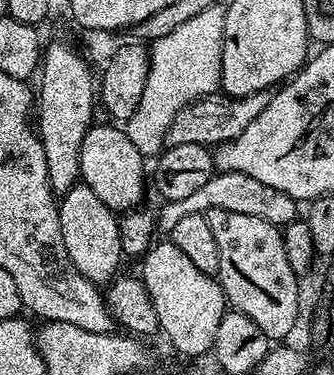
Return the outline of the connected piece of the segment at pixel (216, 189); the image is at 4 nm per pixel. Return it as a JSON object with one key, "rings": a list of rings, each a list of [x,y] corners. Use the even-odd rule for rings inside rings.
{"rings":[[[217,172],[209,181],[199,186],[187,198],[170,200],[160,205],[159,224],[162,229],[168,230],[179,222],[179,218],[187,218],[187,214],[204,214],[211,210],[231,210],[231,214],[251,214],[255,218],[263,218],[263,222],[271,222],[278,226],[290,224],[292,220],[298,219],[298,201],[291,198],[291,194],[283,194],[283,190],[275,190],[248,174],[238,172]]]}

